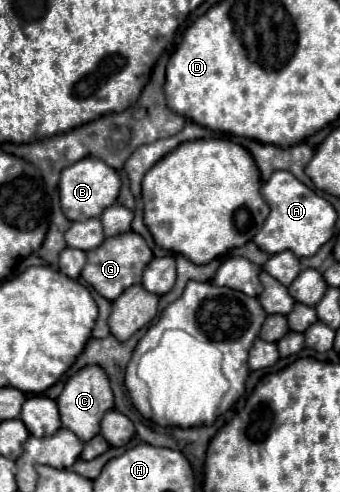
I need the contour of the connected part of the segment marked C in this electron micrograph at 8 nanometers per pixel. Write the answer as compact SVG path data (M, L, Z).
M85 366L75 376L71 376L65 384L65 390L57 398L61 424L63 428L71 430L81 442L91 440L95 434L99 434L99 422L107 410L113 408L113 392L107 380L107 374L99 366Z

